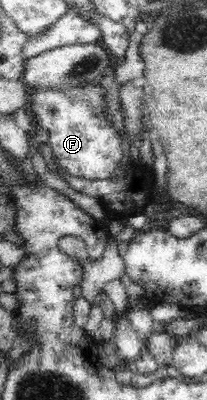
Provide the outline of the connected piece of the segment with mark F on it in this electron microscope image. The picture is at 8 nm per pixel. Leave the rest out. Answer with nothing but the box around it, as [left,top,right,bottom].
[30,82,124,181]

